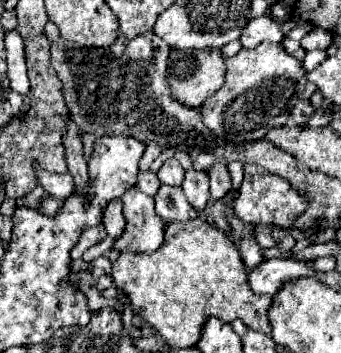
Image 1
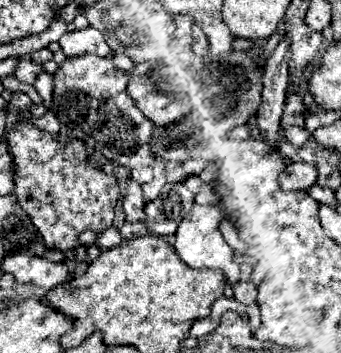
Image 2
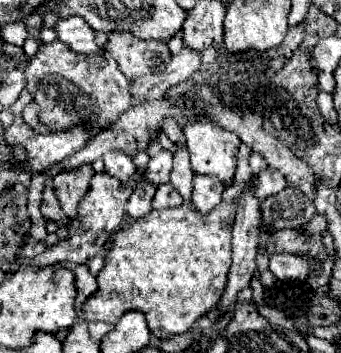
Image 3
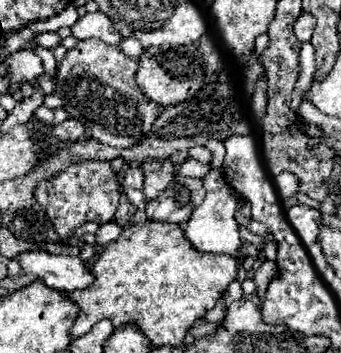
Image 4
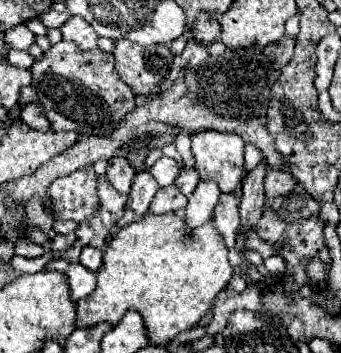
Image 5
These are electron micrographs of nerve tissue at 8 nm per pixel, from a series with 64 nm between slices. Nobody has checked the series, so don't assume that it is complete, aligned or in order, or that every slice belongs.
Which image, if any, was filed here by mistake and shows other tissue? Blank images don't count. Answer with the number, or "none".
none

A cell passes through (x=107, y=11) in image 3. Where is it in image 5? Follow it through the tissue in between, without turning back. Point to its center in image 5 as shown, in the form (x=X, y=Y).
(x=123, y=2)

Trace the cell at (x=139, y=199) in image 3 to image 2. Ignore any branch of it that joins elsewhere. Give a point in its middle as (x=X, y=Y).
(x=91, y=97)

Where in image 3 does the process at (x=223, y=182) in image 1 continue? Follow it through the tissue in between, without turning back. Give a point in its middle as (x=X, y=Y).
(x=118, y=165)

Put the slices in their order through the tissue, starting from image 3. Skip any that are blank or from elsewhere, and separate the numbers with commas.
3, 5, 1, 4, 2

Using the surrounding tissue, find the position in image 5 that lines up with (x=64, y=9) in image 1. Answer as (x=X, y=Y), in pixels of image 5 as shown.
(x=276, y=9)

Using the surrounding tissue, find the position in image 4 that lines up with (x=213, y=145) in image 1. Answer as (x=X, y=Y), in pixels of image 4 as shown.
(x=139, y=141)

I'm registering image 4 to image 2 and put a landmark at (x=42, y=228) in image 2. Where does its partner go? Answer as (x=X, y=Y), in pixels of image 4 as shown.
(x=48, y=218)

